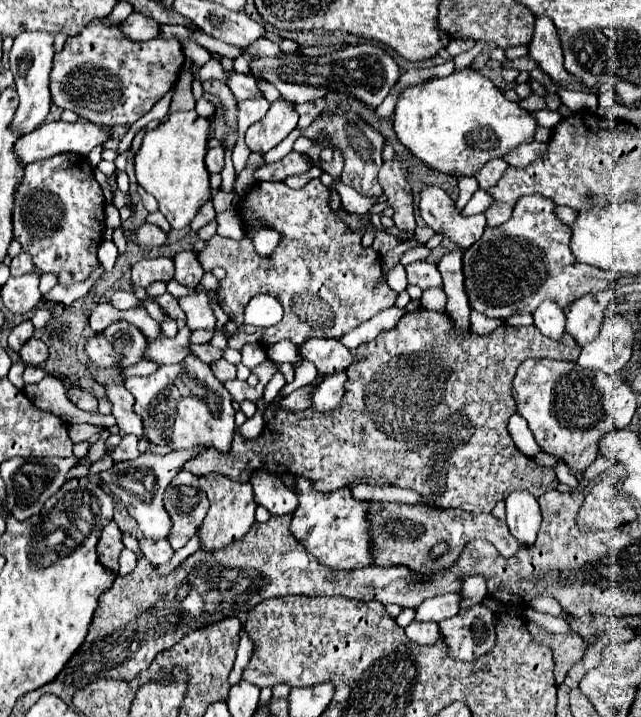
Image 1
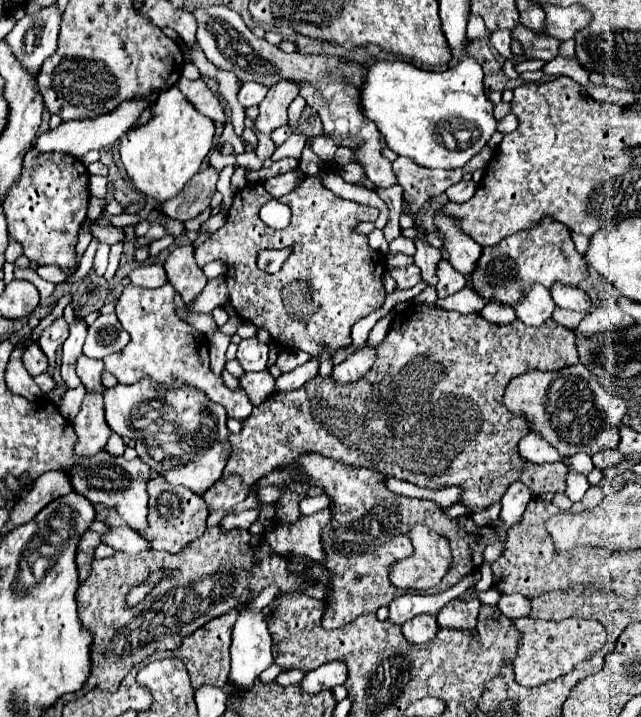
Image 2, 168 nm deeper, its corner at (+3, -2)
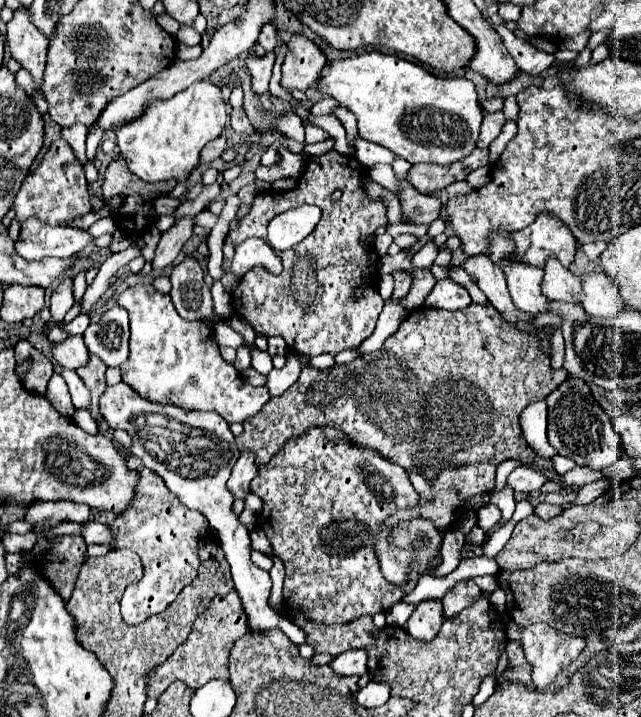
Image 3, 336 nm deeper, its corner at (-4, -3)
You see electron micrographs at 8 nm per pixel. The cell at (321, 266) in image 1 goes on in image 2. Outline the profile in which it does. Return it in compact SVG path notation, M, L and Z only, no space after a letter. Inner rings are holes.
M313 175L305 177L303 183L291 191L291 197L279 199L291 205L293 215L287 229L273 229L259 219L259 207L271 199L261 183L251 183L237 191L227 211L227 223L211 233L205 243L195 247L197 265L203 268L209 261L225 263L229 303L239 317L267 329L275 343L290 345L316 358L324 344L349 345L351 327L381 309L387 295L383 287L387 269L385 255L379 253L377 257L377 251L367 243L367 235L355 231L359 223L375 221L379 209L337 197L321 185L319 175ZM285 247L291 249L291 255L279 273L265 273L257 267L257 251Z

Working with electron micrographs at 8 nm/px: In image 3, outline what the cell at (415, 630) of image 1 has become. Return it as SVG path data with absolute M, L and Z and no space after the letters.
M424 600L414 608L404 630L416 640L432 640L434 634L438 634L442 620L444 620L442 602L440 600Z

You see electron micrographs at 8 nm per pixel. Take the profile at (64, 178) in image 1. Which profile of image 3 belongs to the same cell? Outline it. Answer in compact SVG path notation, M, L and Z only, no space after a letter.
M56 140L46 152L40 168L30 172L22 182L22 188L14 200L14 212L18 222L26 216L38 216L52 226L66 226L68 220L84 216L92 210L88 200L88 182L80 160L76 158L72 146L66 140Z

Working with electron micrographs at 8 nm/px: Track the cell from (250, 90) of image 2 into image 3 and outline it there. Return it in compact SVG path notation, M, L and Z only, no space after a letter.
M266 52L260 58L246 58L246 68L252 74L252 88L260 96L262 92L268 90L268 82L272 76L272 66L274 66L274 52Z

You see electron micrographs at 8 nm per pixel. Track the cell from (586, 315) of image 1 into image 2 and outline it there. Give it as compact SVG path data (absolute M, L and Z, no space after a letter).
M555 285L551 289L551 295L555 299L555 303L563 309L571 309L571 311L583 311L587 313L591 309L591 297L577 287L567 287L567 285Z

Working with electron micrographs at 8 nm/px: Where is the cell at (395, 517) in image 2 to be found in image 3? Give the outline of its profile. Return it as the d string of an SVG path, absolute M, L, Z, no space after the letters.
M308 428L304 434L288 440L268 464L260 466L258 476L250 484L250 490L262 498L262 512L256 524L260 524L260 528L272 542L274 556L284 562L284 604L300 610L312 622L348 624L364 614L374 616L378 612L384 612L406 592L415 588L422 574L430 571L428 564L434 558L441 559L443 537L432 522L418 518L410 522L400 522L392 529L388 538L394 546L414 546L416 542L426 542L426 537L429 545L425 550L420 548L416 552L406 584L396 586L382 576L378 558L372 548L372 536L386 516L394 514L400 508L414 506L418 502L418 492L414 490L402 466L380 456L376 450L362 446L358 448L338 428Z

